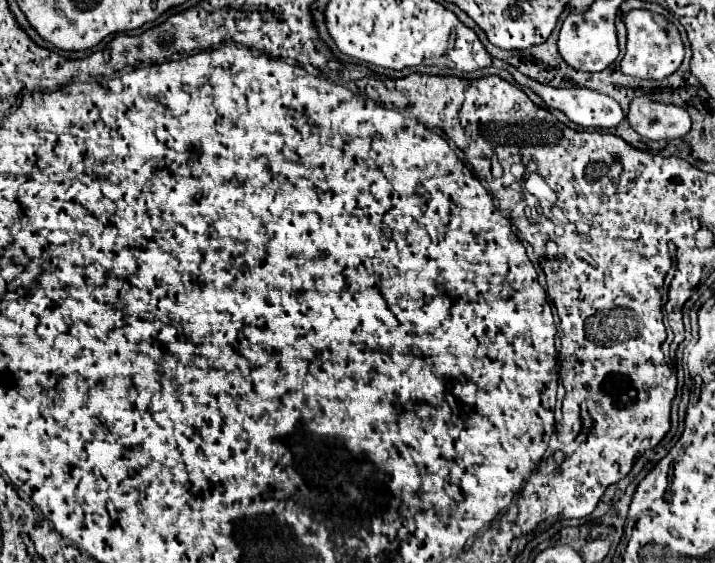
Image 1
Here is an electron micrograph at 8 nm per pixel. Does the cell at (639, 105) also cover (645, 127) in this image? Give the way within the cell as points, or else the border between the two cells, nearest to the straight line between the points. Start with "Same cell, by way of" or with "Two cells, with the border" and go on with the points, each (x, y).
Same cell, by way of (635, 110), (640, 117)

